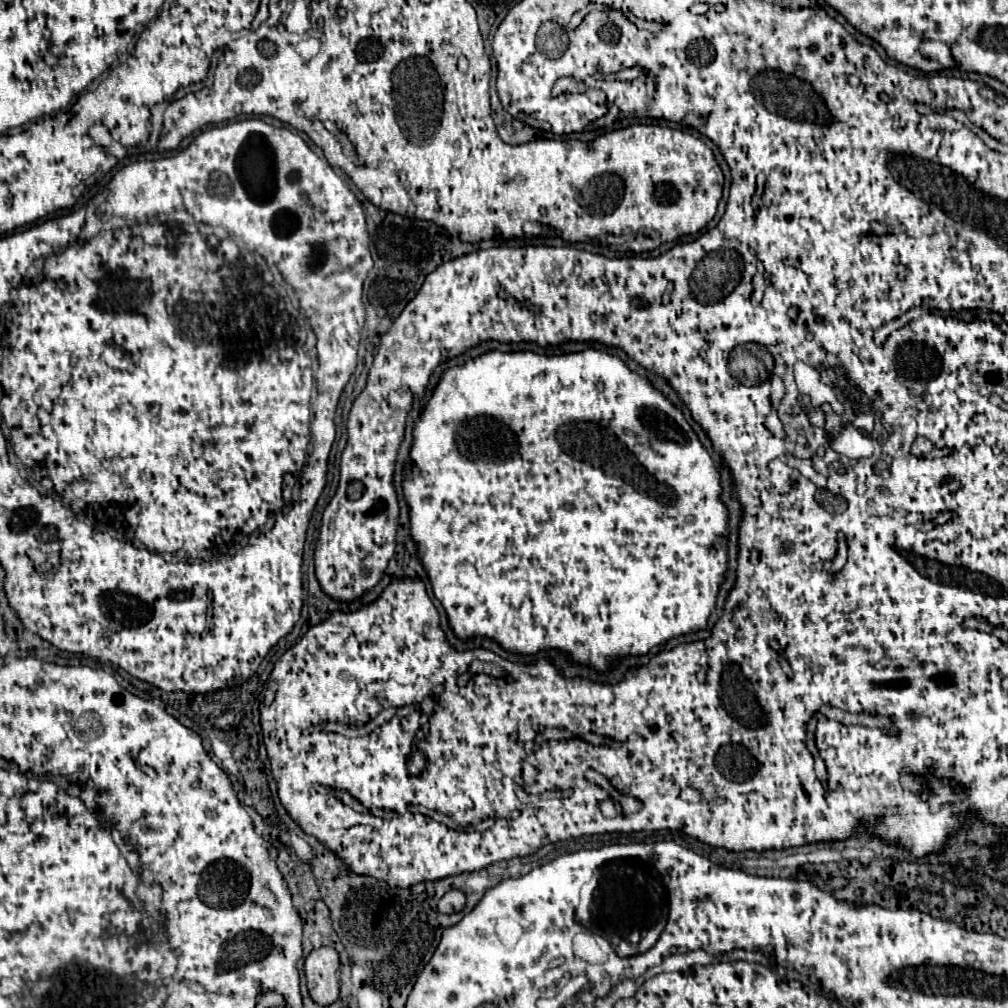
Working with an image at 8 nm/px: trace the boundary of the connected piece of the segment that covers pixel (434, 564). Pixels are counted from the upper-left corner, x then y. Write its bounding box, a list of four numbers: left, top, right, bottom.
[402,348,727,672]

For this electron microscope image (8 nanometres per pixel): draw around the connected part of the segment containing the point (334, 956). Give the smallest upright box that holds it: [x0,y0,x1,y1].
[305,948,339,1006]

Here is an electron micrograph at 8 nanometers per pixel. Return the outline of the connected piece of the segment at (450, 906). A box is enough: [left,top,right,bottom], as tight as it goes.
[437,890,465,914]

